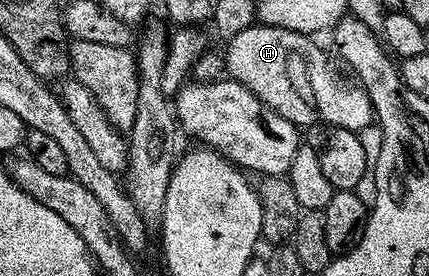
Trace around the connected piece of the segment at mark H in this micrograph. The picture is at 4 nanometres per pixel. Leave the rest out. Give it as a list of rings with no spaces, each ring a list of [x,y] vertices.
[[[255,22],[225,45],[225,71],[229,79],[252,90],[260,102],[288,118],[288,122],[299,126],[331,124],[361,133],[362,128],[376,120],[365,88],[349,84],[330,61],[329,54],[314,40],[317,39],[305,32]]]

